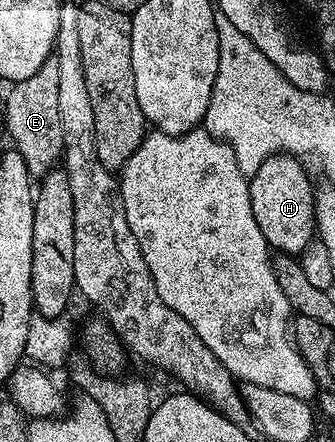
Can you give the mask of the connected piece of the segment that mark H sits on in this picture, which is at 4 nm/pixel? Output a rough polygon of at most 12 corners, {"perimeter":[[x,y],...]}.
{"perimeter":[[292,154],[249,175],[256,225],[271,251],[315,241],[316,186]]}

